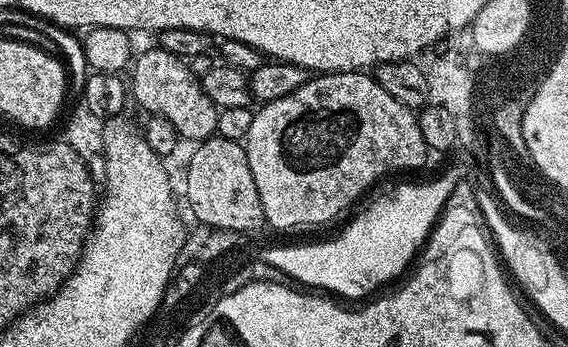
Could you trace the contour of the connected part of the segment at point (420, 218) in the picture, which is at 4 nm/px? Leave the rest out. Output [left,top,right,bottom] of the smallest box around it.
[261,167,464,299]

